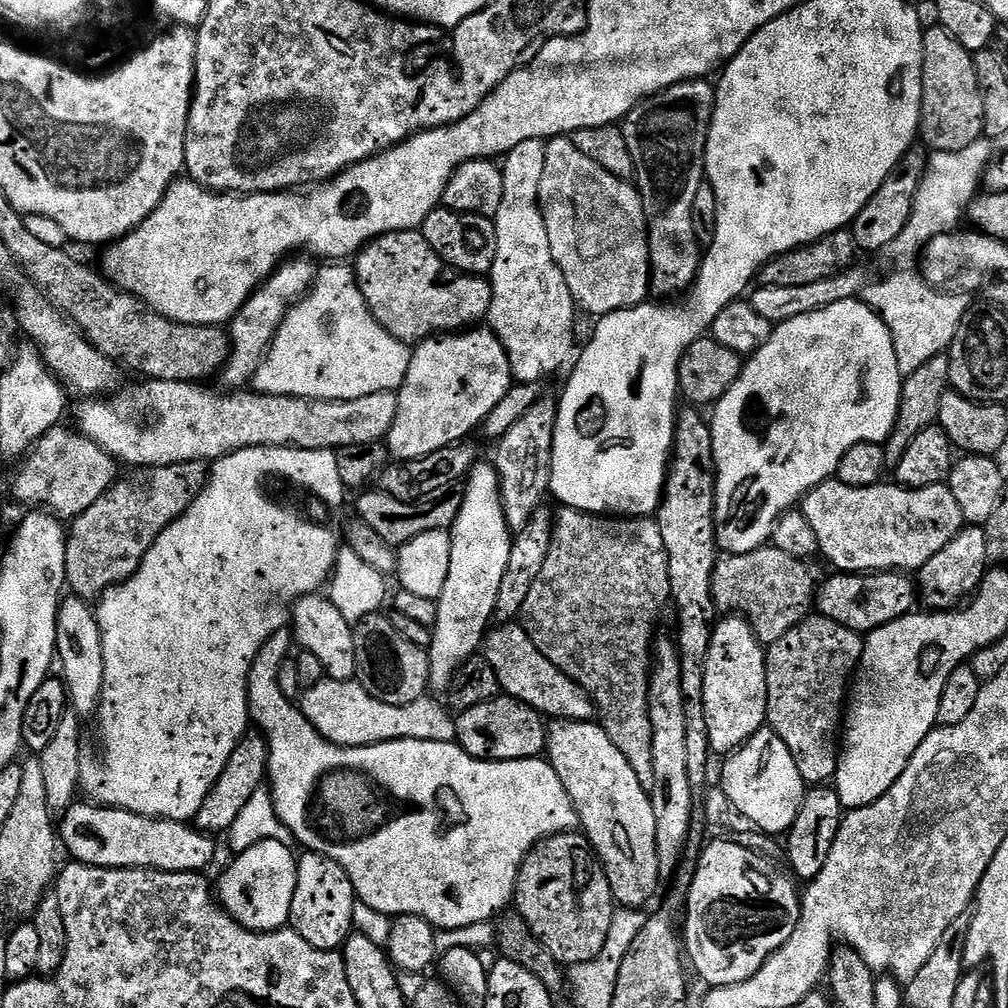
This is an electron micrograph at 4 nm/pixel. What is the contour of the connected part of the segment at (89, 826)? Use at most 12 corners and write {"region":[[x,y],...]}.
{"region":[[95,802],[58,840],[78,864],[199,872],[211,835]]}

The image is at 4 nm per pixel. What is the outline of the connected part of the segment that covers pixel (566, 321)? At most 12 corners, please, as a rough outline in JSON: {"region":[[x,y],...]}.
{"region":[[547,143],[502,160],[486,320],[522,384],[573,359],[540,210]]}

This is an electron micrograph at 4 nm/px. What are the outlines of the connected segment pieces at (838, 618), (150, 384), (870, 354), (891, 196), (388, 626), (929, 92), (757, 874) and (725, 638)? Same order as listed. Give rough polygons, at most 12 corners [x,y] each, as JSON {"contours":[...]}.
{"contours":[[[832,574],[815,611],[867,634],[918,604],[911,575]],[[145,379],[81,403],[132,470],[387,441],[396,392],[307,400]],[[863,299],[773,327],[710,412],[716,546],[750,554],[902,377]],[[913,146],[850,225],[861,253],[891,249],[928,165]],[[382,615],[352,629],[356,680],[390,706],[423,700],[428,653]],[[945,28],[924,30],[919,139],[932,152],[984,135],[982,90]],[[705,843],[686,889],[686,960],[746,982],[794,934],[787,871]],[[747,619],[712,631],[708,747],[731,754],[768,719],[765,645]]]}

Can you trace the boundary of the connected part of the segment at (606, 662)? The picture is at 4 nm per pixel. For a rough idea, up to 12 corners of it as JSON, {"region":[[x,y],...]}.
{"region":[[561,507],[518,620],[649,789],[652,518]]}

